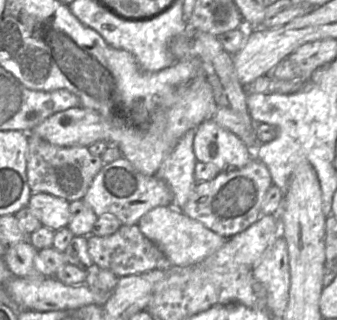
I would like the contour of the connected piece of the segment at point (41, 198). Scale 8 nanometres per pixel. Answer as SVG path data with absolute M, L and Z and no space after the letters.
M48 193L32 194L27 207L40 220L42 226L53 231L67 227L70 221L68 201Z

